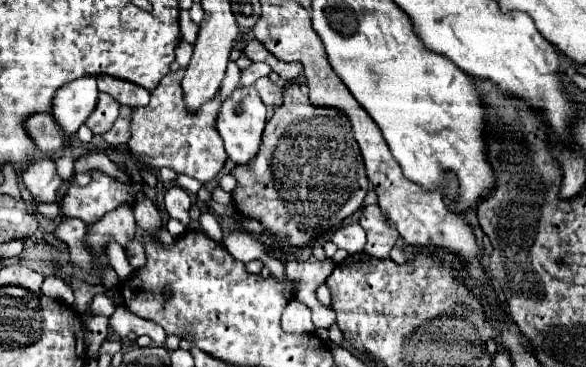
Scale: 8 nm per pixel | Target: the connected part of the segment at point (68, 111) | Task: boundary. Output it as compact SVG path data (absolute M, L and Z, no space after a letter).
M94 75L66 83L56 91L52 117L60 121L60 127L64 129L64 133L68 133L68 137L72 137L92 115L98 103L98 93L100 91Z

